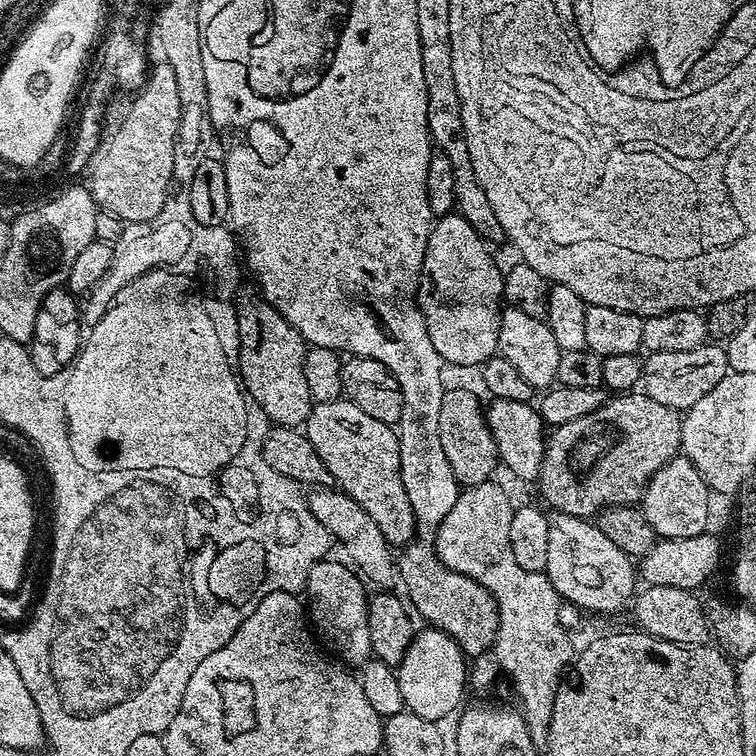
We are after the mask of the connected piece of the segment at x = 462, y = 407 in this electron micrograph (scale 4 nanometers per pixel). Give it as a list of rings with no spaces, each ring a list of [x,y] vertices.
[[[449,387],[442,398],[442,406],[436,419],[436,435],[446,458],[450,461],[450,470],[454,470],[461,485],[483,484],[495,468],[498,468],[496,443],[488,425],[485,405],[468,388]]]

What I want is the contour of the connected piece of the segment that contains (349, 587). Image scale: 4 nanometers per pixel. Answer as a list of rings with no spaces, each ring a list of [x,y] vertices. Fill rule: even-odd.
[[[332,559],[319,560],[308,575],[306,608],[310,613],[310,624],[323,647],[333,657],[339,658],[348,666],[362,666],[373,659],[368,621],[370,596],[369,593],[364,593],[365,581],[347,563],[339,564]]]

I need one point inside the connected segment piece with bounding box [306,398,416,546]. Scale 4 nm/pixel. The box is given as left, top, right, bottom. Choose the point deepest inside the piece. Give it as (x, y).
(362, 456)

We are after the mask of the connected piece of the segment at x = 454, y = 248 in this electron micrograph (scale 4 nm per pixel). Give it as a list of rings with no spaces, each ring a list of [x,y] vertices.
[[[458,214],[439,217],[428,234],[416,301],[426,322],[430,342],[445,365],[482,366],[497,355],[498,326],[504,299],[504,272],[491,256],[489,245]]]

